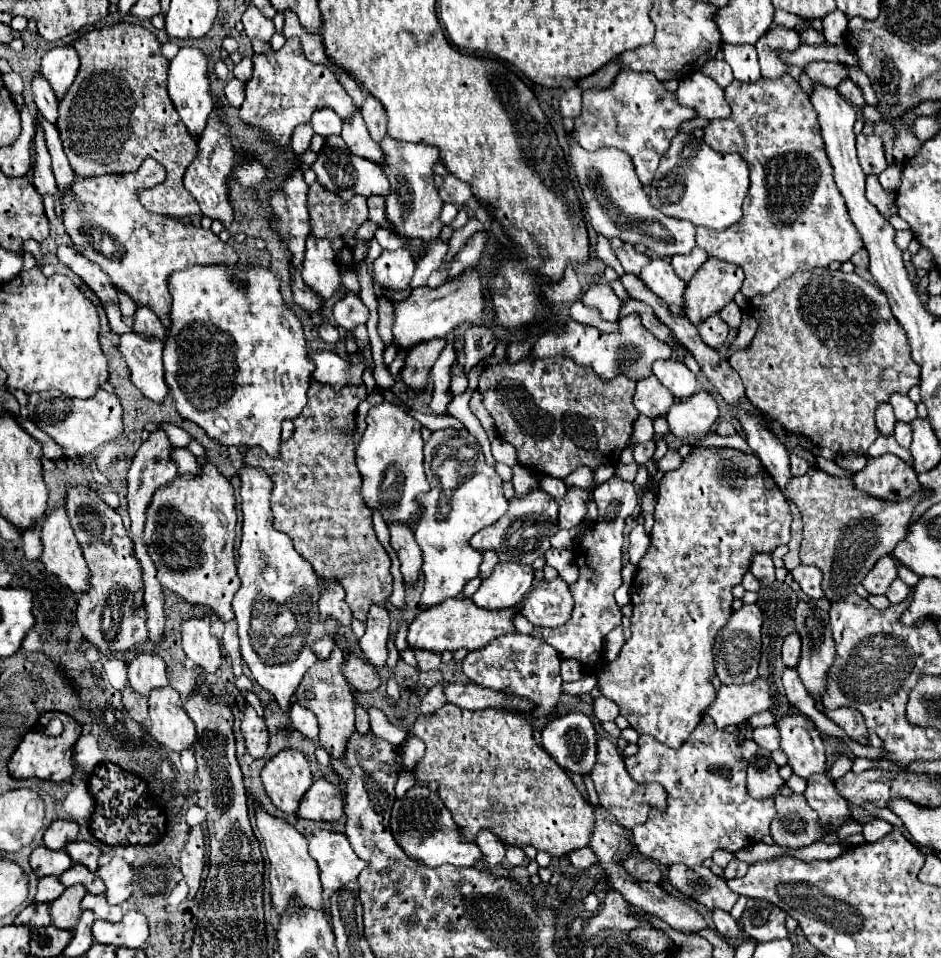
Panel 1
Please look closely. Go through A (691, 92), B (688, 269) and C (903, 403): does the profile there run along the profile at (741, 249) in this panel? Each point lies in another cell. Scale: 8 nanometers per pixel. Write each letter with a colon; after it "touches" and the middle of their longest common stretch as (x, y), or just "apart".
A: touches (729, 106)
B: touches (703, 250)
C: apart

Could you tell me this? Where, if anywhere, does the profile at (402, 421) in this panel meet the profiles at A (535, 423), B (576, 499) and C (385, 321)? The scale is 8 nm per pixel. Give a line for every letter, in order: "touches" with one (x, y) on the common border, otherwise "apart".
A: apart
B: apart
C: apart

